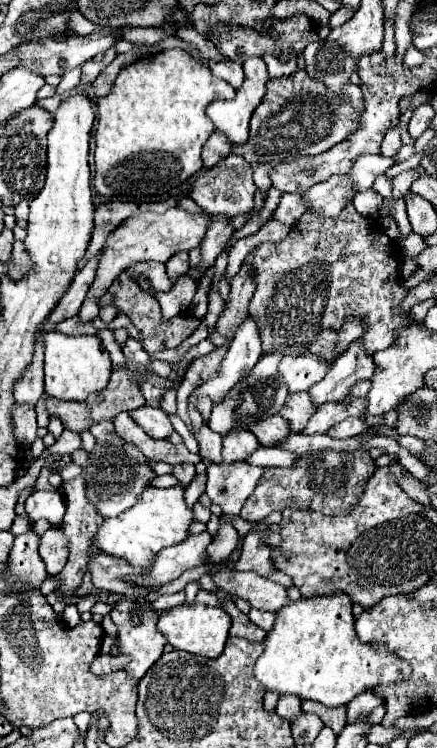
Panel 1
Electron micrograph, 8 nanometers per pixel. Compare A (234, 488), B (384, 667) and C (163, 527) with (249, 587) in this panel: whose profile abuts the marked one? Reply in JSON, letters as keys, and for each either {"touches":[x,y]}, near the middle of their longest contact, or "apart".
{"A":"apart","B":{"touches":[282,607]},"C":"apart"}

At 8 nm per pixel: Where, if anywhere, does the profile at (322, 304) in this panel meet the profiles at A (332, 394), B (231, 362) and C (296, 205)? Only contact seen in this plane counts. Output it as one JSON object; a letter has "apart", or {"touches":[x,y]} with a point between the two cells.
{"A":{"touches":[366,347]},"B":{"touches":[259,332]},"C":{"touches":[299,219]}}

